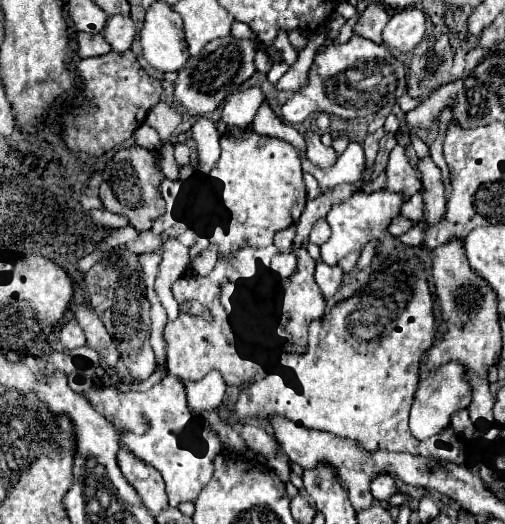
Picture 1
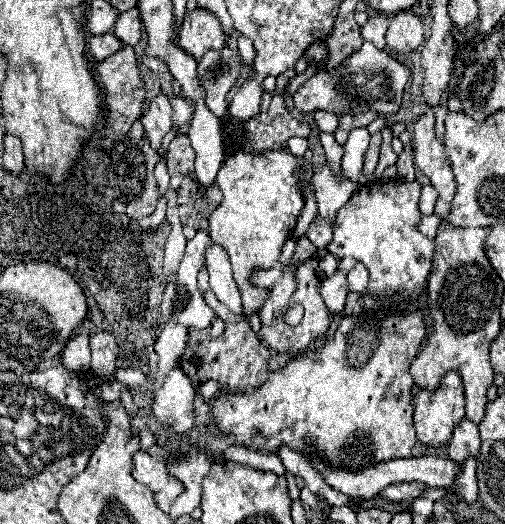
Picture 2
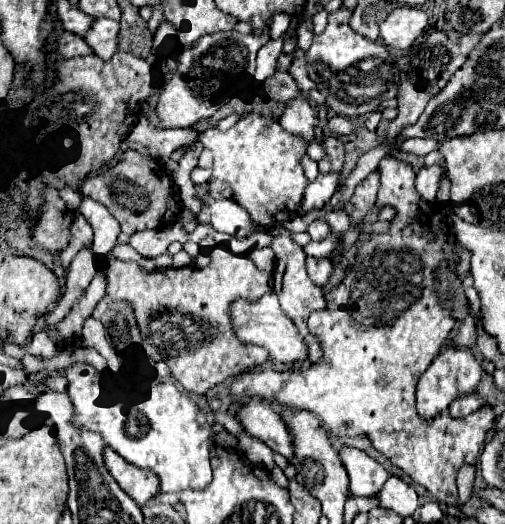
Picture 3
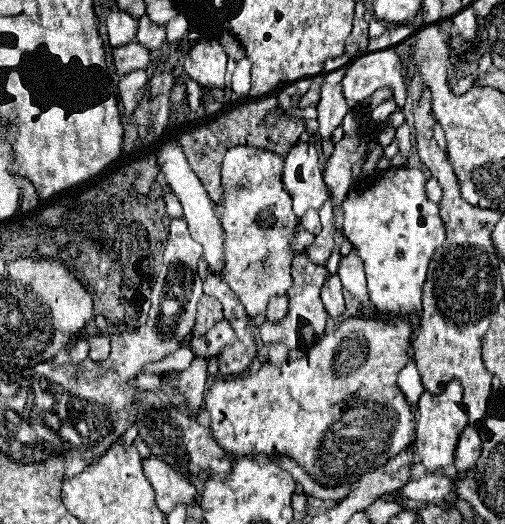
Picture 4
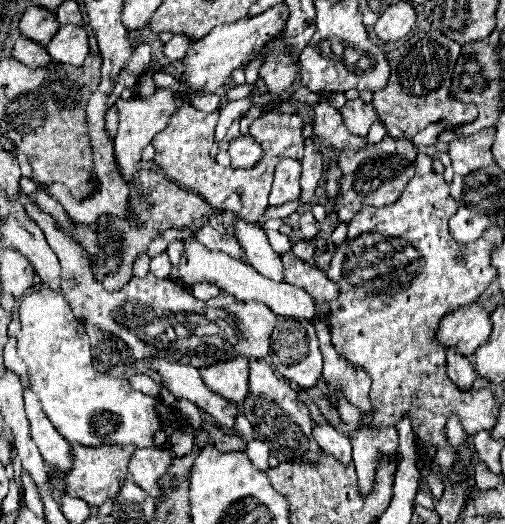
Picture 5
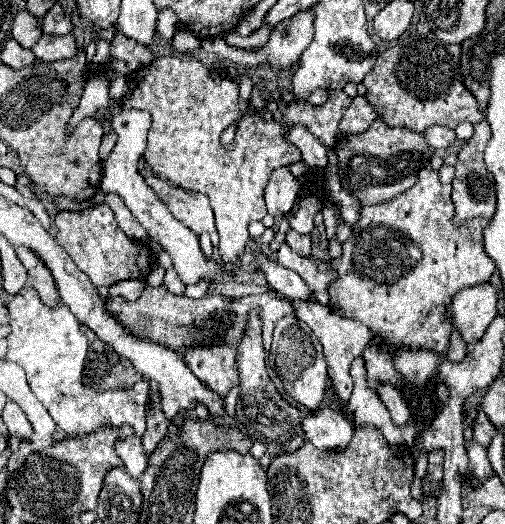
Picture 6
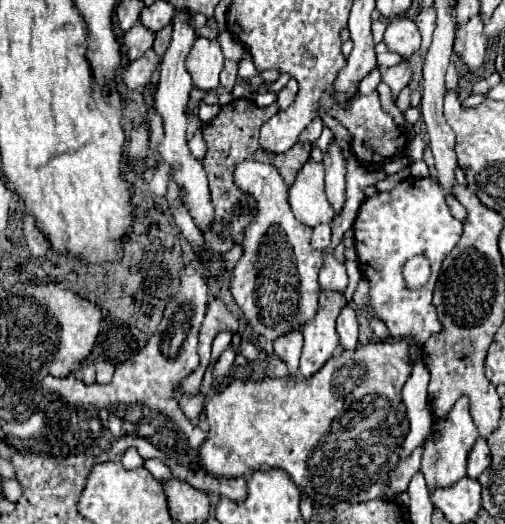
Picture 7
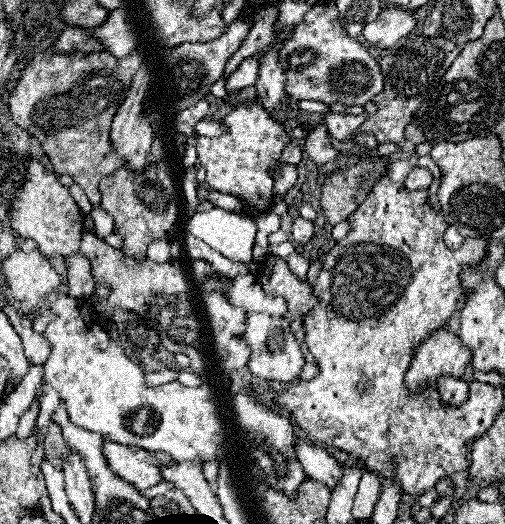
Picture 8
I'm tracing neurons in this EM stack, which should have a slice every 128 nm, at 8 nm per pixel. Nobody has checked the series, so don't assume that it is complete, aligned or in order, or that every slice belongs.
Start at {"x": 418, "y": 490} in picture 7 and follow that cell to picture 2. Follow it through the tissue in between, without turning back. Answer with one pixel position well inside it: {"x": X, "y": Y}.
{"x": 401, "y": 523}

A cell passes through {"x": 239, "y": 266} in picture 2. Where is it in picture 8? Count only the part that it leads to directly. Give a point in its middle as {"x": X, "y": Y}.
{"x": 238, "y": 164}

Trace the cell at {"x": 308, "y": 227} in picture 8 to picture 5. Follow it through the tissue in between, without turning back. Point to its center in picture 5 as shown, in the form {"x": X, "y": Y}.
{"x": 309, "y": 227}

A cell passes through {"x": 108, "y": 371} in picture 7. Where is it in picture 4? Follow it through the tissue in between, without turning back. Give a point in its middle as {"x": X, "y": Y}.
{"x": 100, "y": 344}

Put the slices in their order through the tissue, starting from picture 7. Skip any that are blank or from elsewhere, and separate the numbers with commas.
7, 4, 2, 1, 3, 8, 5, 6

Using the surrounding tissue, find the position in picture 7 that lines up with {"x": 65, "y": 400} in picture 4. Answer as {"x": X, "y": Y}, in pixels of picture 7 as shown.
{"x": 69, "y": 408}

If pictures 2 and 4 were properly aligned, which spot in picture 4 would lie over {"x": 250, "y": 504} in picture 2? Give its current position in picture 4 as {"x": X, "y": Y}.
{"x": 248, "y": 499}

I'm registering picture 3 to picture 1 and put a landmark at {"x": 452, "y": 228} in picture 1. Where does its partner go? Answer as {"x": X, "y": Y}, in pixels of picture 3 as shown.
{"x": 452, "y": 228}

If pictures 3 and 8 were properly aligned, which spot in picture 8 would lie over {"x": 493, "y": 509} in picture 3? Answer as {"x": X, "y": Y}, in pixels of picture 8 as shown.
{"x": 482, "y": 512}

